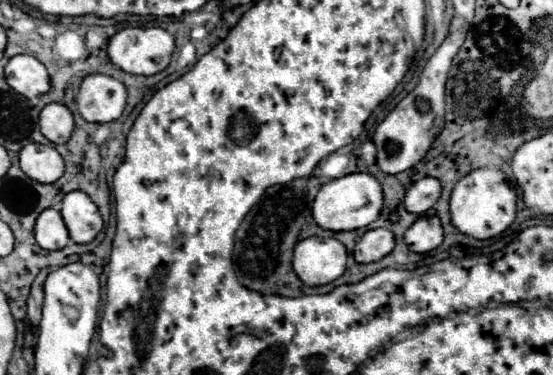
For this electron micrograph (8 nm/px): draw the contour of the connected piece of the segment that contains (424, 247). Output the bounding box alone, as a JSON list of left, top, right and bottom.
[404,215,442,253]

